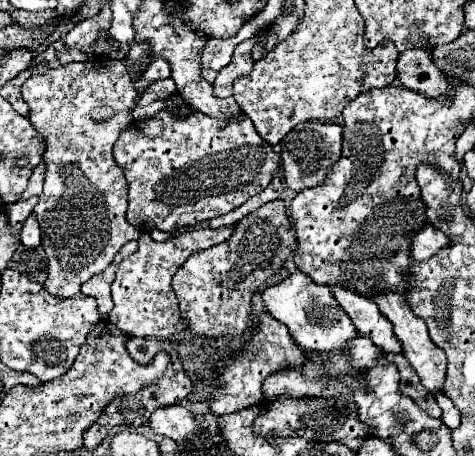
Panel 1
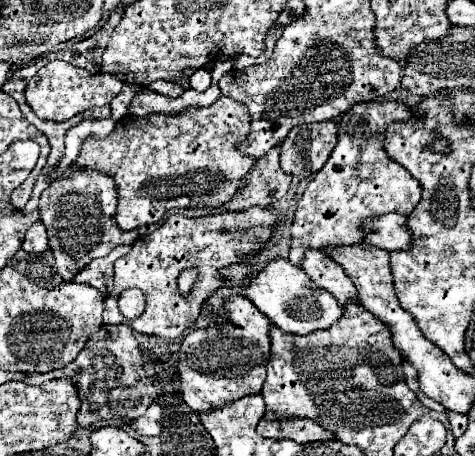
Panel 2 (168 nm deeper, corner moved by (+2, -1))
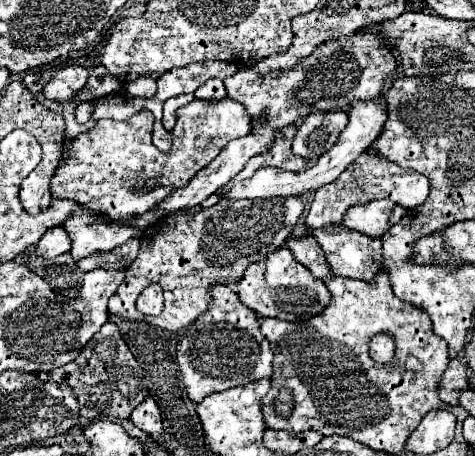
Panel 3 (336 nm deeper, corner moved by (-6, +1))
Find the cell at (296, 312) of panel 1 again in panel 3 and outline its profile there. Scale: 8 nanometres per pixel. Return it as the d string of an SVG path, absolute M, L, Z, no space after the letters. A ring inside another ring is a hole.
M280 248L268 254L268 258L248 266L244 278L238 284L238 296L256 314L278 320L308 320L324 312L330 304L330 292L320 278L314 278L306 266L294 260L288 248Z

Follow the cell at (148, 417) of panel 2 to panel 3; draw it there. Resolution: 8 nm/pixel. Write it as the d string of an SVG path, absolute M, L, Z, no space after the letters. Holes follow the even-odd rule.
M146 398L130 416L130 420L150 436L160 436L162 434L162 412L154 398Z

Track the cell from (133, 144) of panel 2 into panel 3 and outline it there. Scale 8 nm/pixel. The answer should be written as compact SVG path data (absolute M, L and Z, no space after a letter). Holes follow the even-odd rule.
M228 96L216 102L194 98L176 112L176 124L170 130L172 148L168 152L152 144L152 124L154 116L148 110L140 110L124 122L98 120L92 130L76 136L68 162L52 176L52 198L88 204L114 222L154 212L168 194L188 186L196 172L208 166L230 140L248 134L250 116L240 102Z

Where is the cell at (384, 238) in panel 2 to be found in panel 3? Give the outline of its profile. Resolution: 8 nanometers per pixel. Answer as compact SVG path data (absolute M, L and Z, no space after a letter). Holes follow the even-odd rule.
M374 200L364 206L352 206L352 210L348 210L348 214L344 216L342 224L370 238L382 238L390 230L392 208L394 206L388 200Z

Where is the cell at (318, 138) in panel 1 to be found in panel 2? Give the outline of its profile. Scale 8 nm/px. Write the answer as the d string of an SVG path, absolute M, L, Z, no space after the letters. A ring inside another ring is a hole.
M334 120L292 128L280 146L282 170L298 178L310 178L324 166L336 142L338 128Z

